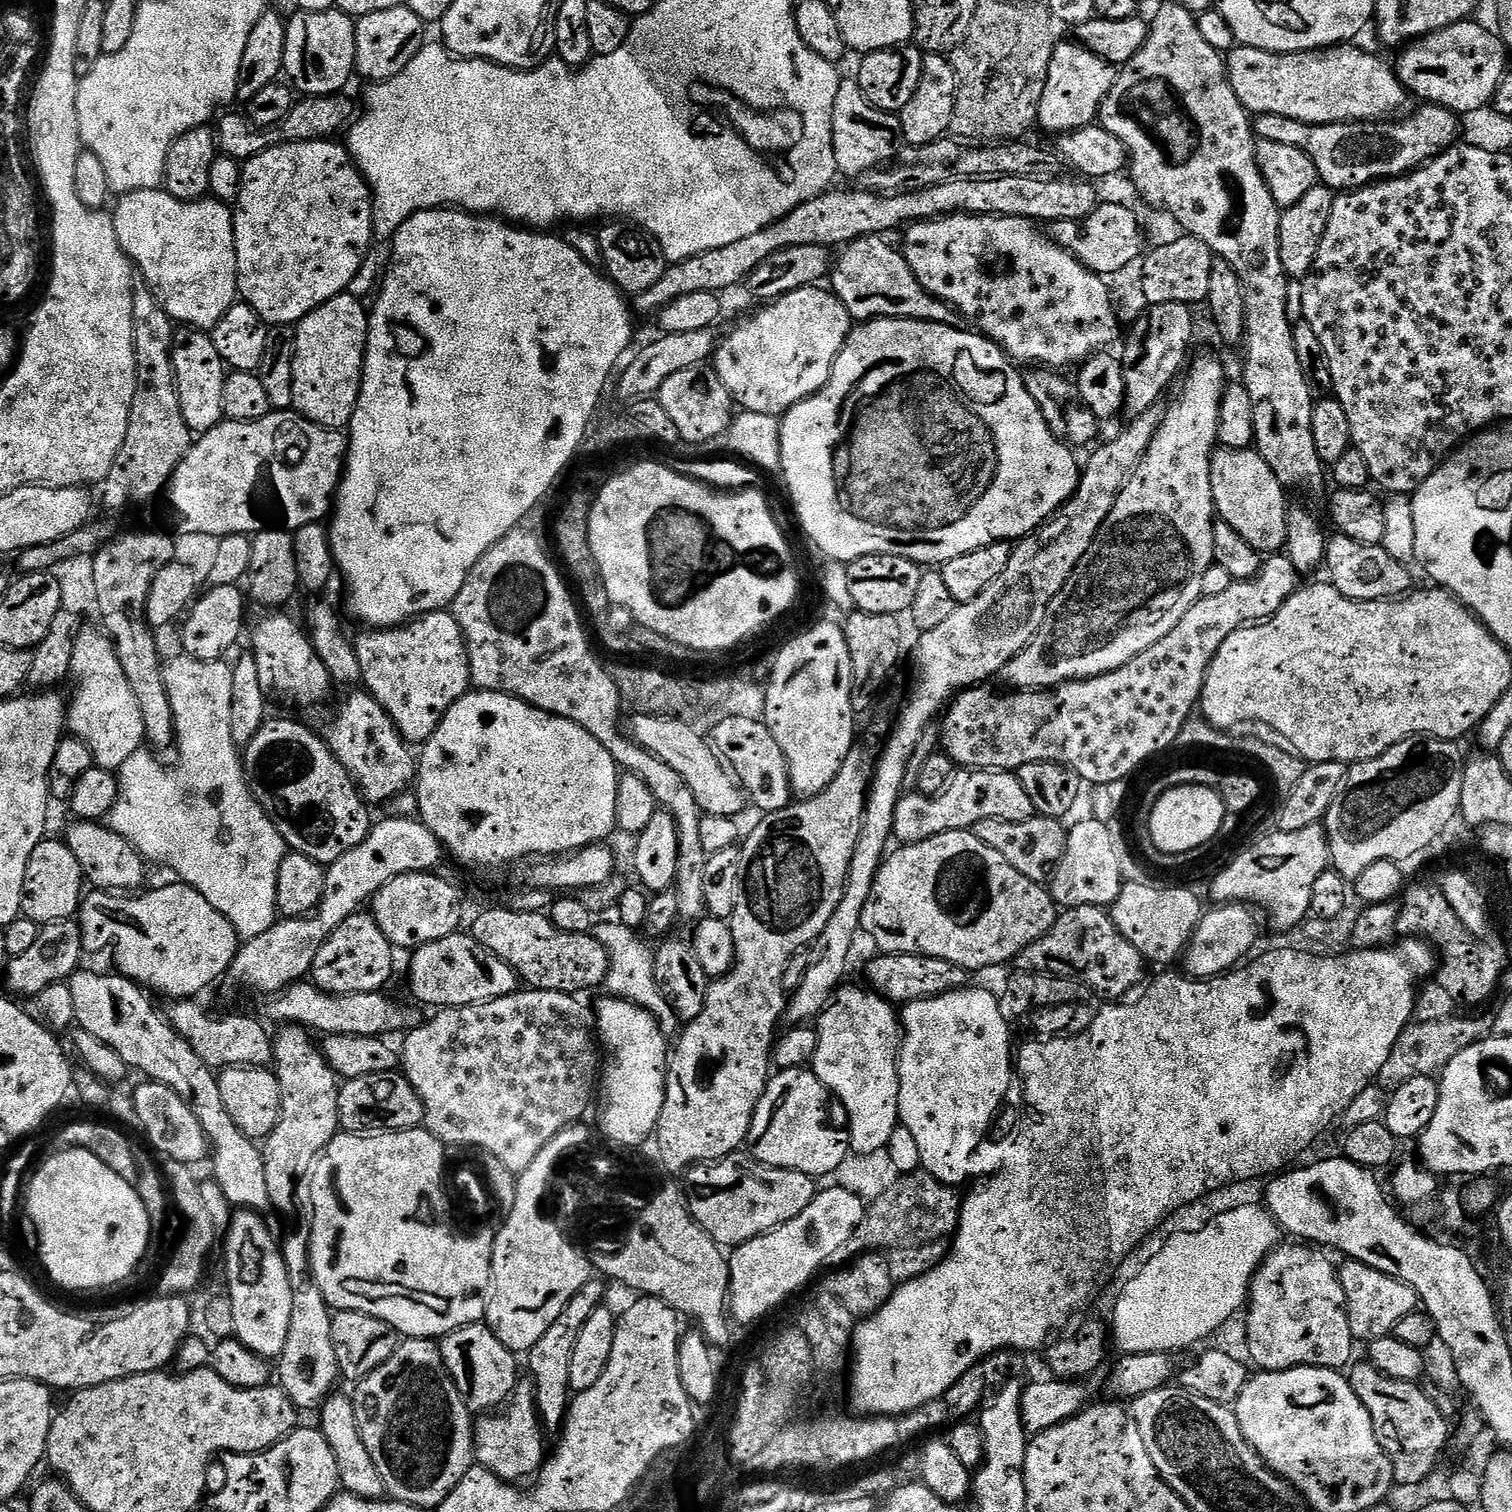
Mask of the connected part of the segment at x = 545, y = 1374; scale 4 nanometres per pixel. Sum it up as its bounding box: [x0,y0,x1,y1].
[526,1278,605,1429]

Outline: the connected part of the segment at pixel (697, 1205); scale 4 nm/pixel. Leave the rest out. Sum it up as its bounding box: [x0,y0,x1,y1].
[686,1151,818,1246]

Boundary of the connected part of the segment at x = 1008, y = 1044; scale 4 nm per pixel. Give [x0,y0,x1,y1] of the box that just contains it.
[900,987,1014,1186]

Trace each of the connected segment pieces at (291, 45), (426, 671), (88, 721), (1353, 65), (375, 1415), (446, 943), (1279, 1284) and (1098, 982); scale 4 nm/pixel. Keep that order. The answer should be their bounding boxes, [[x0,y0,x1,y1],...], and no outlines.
[[283,7,356,96],[354,610,472,746],[66,627,145,772],[1227,43,1406,124],[351,1339,474,1510],[408,931,518,1010],[1248,1242,1354,1372],[1018,906,1145,998]]

